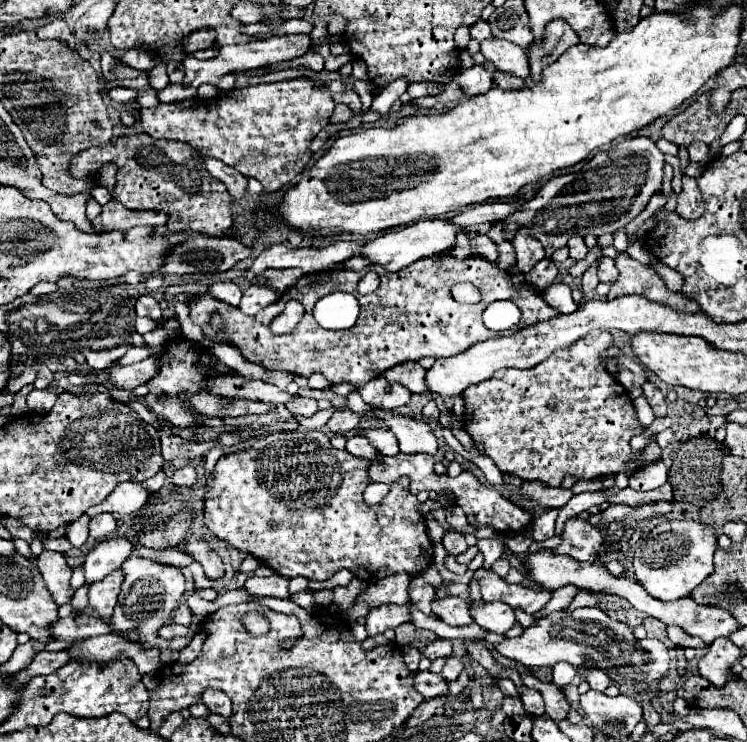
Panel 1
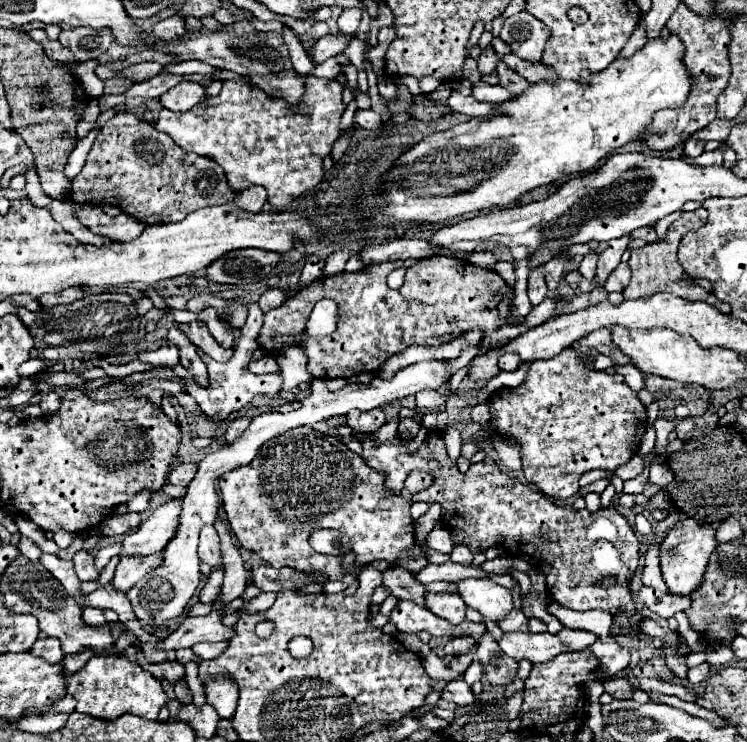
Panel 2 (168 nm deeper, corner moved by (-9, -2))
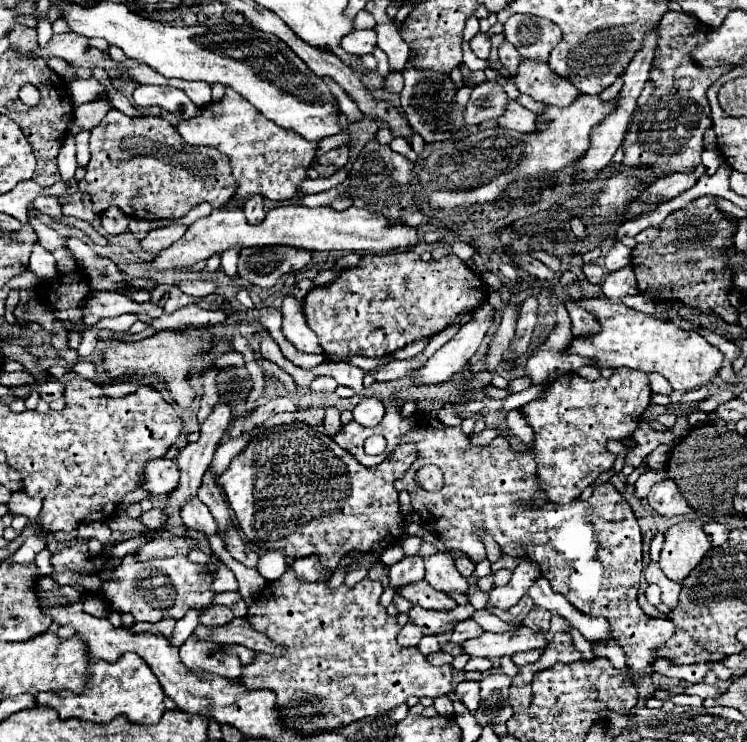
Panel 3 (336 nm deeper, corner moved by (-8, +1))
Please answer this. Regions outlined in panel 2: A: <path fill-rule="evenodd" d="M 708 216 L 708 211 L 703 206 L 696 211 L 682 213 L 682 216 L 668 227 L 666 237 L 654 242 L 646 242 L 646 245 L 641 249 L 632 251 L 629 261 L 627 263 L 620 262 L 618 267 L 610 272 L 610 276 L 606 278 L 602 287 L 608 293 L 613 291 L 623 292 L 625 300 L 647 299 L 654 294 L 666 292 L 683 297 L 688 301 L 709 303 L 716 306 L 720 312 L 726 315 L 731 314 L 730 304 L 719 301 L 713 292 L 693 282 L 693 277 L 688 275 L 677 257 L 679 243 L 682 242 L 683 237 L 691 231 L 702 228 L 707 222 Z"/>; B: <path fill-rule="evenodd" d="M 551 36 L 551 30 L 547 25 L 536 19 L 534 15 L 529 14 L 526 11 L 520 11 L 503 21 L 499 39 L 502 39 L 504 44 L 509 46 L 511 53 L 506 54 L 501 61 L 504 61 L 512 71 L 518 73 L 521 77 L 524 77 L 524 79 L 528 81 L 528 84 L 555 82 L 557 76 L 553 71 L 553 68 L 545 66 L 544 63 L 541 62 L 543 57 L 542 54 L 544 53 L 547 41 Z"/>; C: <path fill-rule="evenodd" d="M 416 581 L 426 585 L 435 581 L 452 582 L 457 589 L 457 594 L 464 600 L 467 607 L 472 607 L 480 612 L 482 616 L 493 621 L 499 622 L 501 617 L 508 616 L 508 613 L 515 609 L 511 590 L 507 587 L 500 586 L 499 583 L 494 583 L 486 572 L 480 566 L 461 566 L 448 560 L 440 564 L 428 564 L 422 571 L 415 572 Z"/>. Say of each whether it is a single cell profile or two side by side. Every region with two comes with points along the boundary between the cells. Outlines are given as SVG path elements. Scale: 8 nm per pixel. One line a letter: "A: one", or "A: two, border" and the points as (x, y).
A: two, border (627, 263), (630, 277), (623, 292)
B: two, border (510, 53), (523, 60), (540, 62)
C: two, border (489, 577), (470, 576), (460, 579), (454, 585)

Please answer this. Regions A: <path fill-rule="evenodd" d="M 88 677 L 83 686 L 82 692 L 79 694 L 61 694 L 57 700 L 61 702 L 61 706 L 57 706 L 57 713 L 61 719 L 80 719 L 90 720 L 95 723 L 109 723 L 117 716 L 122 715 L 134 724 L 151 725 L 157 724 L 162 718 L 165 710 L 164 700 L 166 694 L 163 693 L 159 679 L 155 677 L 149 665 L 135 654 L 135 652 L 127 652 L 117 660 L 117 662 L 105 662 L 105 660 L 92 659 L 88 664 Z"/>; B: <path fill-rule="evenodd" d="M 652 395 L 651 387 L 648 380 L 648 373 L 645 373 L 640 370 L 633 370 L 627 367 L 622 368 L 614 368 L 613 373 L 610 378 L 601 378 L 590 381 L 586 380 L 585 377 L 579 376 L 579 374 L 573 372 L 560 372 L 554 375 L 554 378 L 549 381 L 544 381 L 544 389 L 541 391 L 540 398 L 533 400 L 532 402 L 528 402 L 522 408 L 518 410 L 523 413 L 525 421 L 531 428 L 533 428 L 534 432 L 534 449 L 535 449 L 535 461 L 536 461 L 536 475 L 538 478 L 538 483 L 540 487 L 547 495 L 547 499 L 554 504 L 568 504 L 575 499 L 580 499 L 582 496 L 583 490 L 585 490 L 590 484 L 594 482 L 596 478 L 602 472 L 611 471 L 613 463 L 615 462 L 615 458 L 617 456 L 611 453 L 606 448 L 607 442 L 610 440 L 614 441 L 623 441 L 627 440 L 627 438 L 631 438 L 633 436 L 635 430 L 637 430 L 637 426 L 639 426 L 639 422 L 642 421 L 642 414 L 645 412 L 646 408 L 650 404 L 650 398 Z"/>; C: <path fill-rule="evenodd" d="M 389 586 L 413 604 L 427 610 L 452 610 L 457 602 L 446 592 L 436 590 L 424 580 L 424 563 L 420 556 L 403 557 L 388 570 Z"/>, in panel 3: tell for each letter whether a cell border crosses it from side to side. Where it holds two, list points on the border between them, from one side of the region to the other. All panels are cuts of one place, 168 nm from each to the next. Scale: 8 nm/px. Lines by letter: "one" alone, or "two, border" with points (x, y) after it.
A: one
B: one
C: two, border (423, 579), (403, 585), (395, 590)

